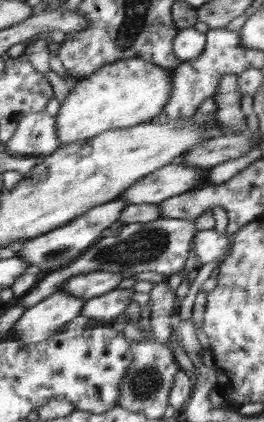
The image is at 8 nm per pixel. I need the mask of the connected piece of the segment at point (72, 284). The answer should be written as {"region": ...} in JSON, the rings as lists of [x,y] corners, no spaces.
{"region":[[[87,272],[73,276],[63,282],[61,290],[73,294],[76,298],[88,300],[102,296],[111,290],[118,288],[118,284],[124,278],[119,272]]]}

